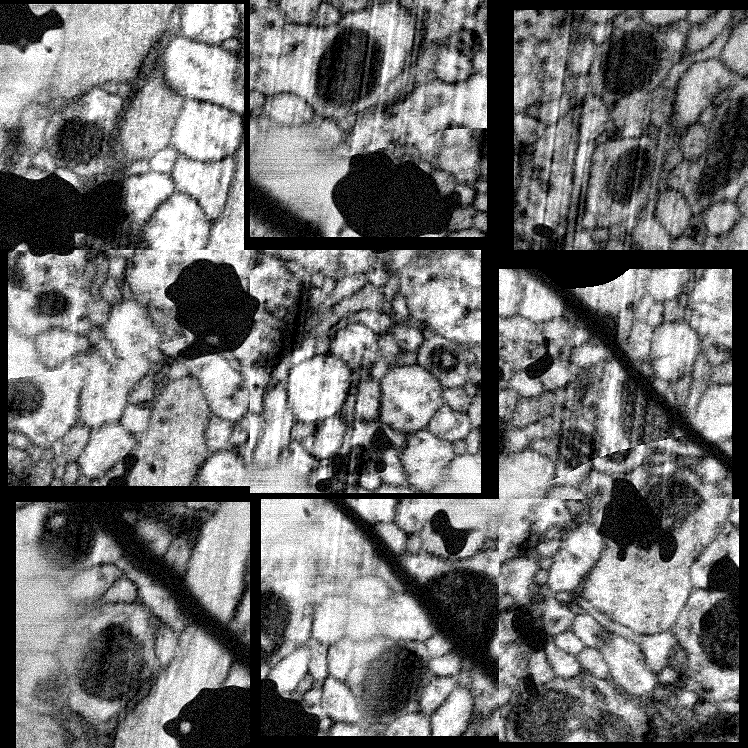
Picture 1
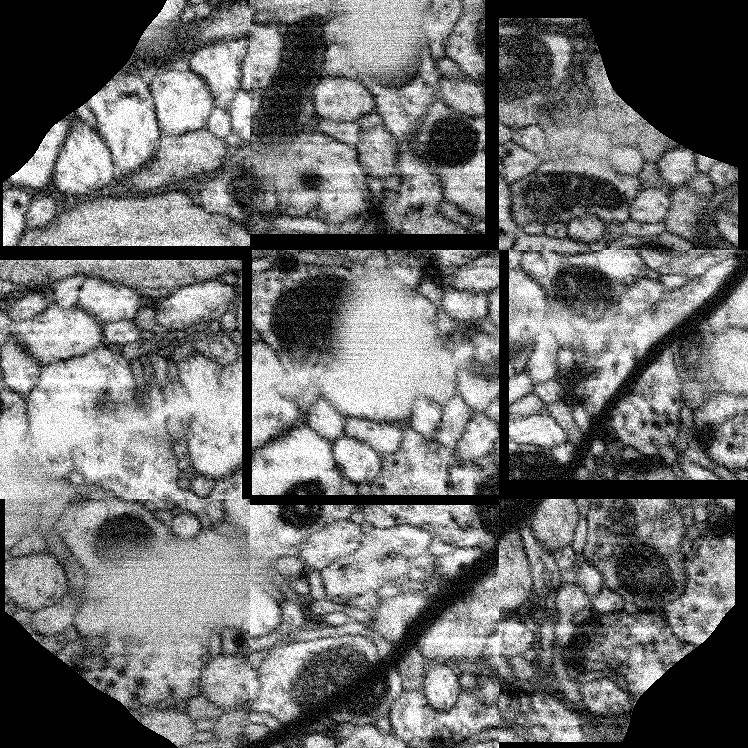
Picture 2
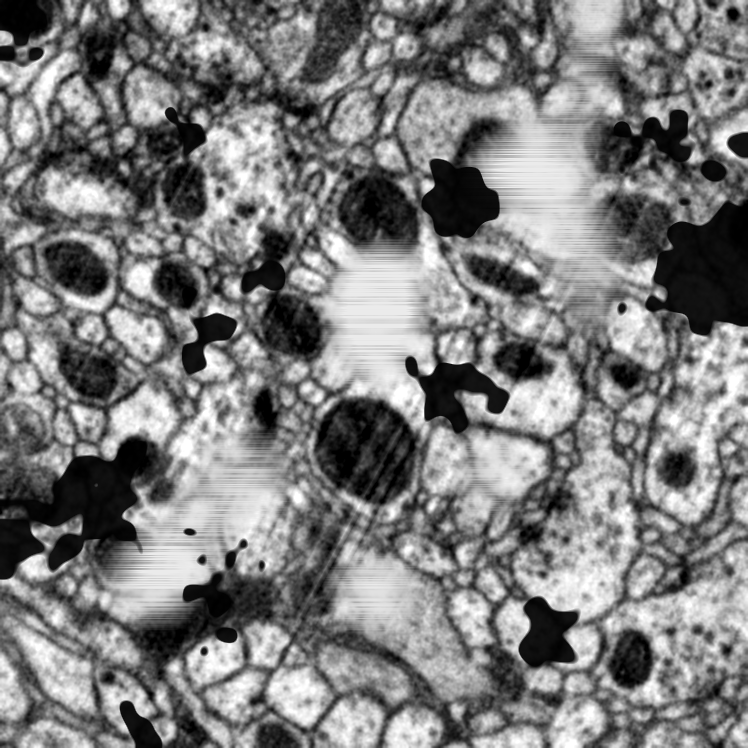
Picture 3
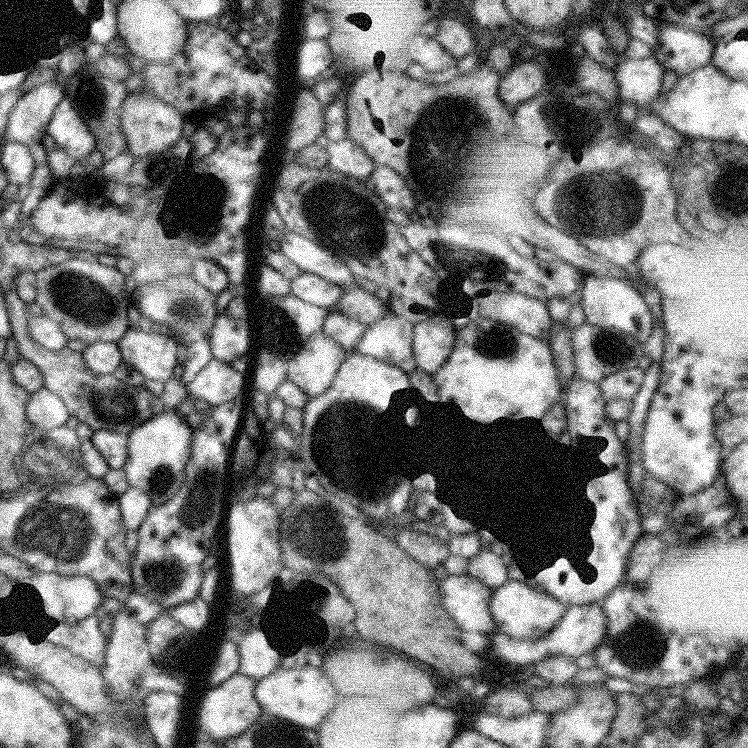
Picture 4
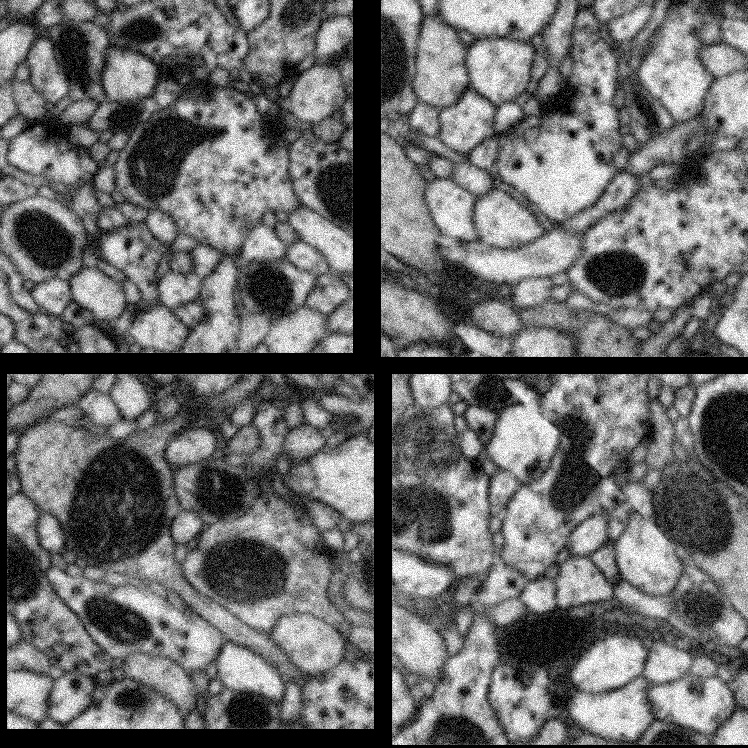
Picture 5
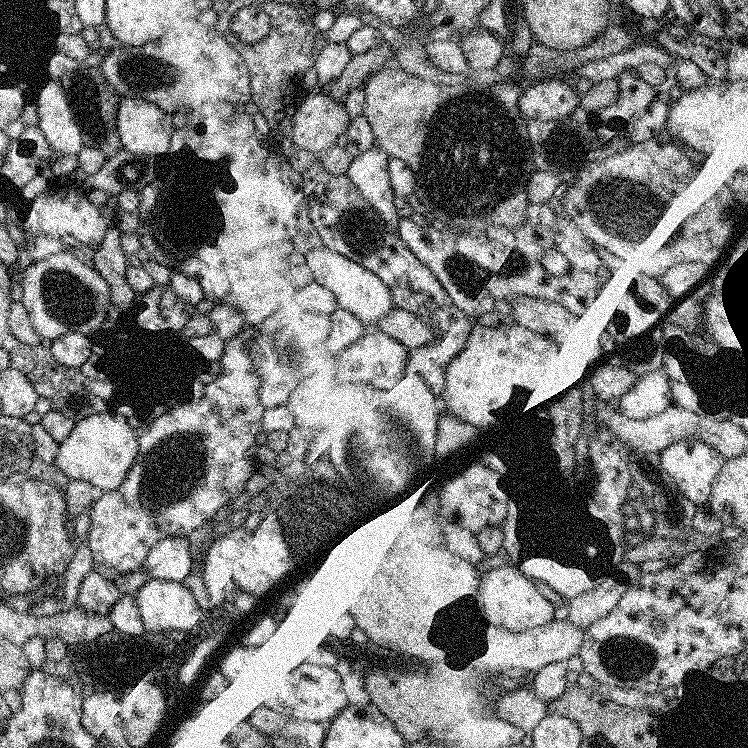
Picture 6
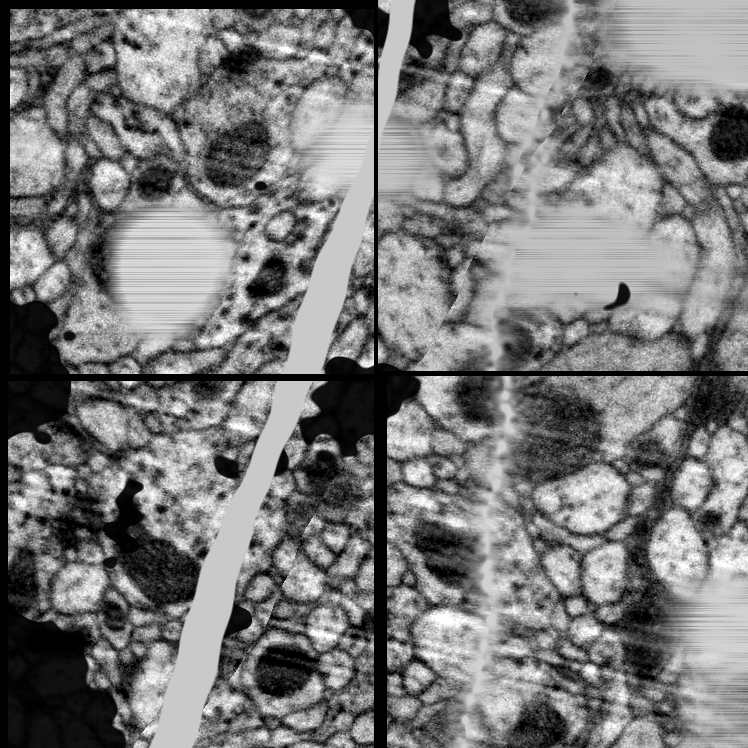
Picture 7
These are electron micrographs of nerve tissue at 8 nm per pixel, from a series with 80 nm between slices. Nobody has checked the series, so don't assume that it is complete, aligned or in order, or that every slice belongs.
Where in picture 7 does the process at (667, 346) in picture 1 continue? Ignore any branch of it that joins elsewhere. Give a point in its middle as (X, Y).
(316, 113)

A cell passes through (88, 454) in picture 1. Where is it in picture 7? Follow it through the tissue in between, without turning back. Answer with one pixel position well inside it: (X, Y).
(647, 316)

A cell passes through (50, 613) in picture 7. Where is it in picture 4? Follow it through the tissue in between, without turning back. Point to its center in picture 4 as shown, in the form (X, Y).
(96, 98)

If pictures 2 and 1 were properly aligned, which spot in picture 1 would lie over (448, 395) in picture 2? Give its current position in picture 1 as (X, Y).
(380, 622)

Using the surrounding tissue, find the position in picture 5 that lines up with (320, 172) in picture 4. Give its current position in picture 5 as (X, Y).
(335, 142)

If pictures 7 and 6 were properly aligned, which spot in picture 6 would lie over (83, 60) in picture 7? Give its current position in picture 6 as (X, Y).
(706, 47)

